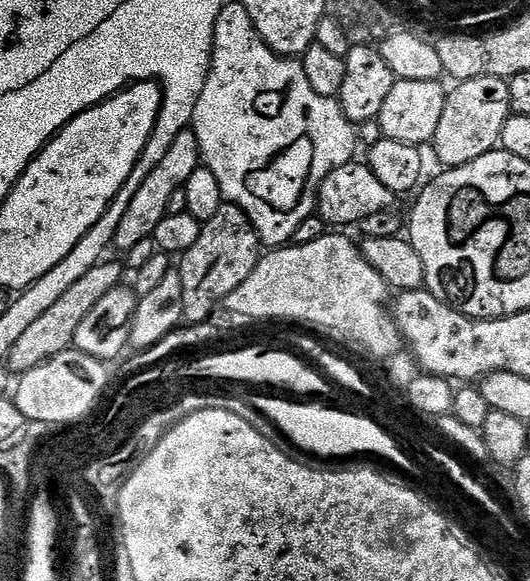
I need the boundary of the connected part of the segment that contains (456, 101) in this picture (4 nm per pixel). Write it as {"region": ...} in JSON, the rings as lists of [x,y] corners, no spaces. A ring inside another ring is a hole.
{"region":[[[501,76],[460,80],[447,93],[445,111],[433,141],[435,156],[444,169],[459,168],[463,164],[481,158],[487,152],[496,151],[503,138],[505,122],[513,114],[509,102],[509,86]]]}

